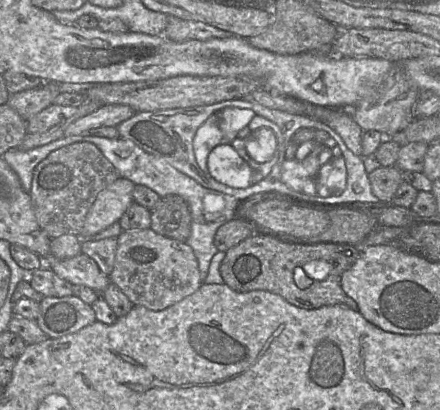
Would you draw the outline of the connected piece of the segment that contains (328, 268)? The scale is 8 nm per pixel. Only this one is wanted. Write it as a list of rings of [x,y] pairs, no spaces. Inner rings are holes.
[[[253,235],[225,252],[220,274],[224,283],[237,292],[269,291],[303,309],[339,306],[358,311],[357,303],[342,290],[340,280],[342,274],[359,258],[361,248],[350,244],[324,242],[315,245],[293,245]],[[296,267],[301,267],[308,273],[308,278],[312,280],[309,287],[300,289],[295,284]]]

